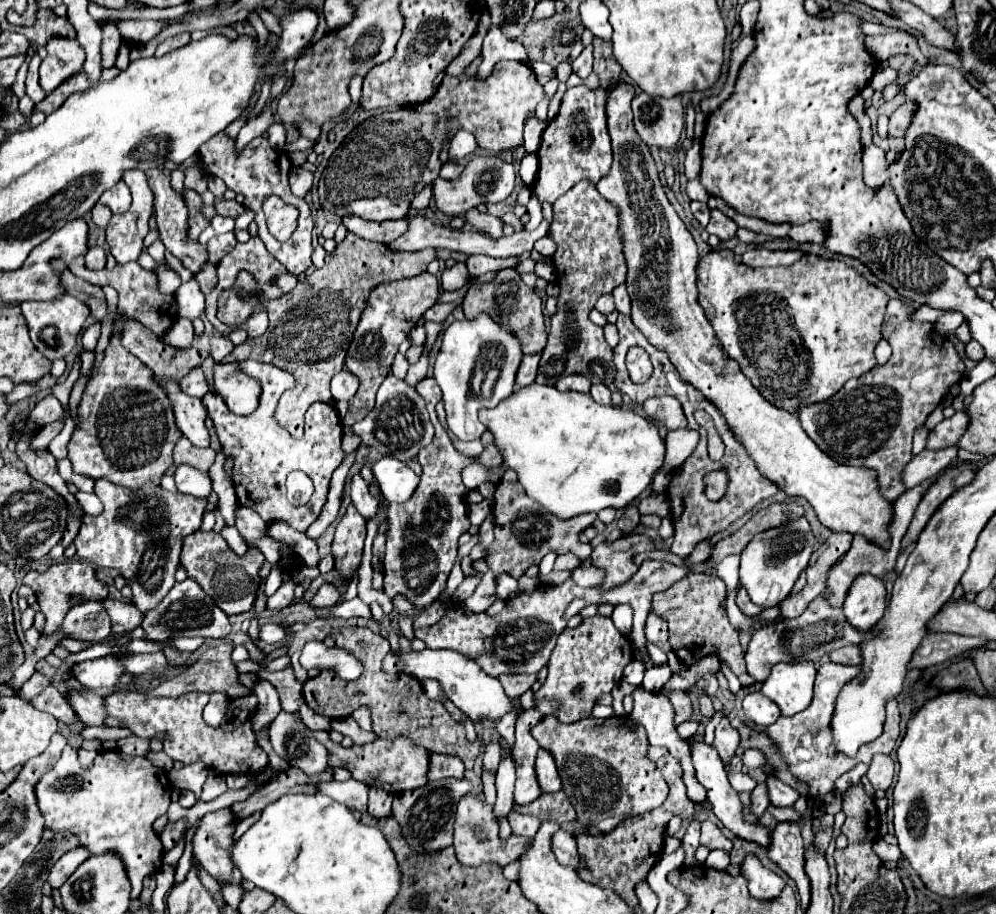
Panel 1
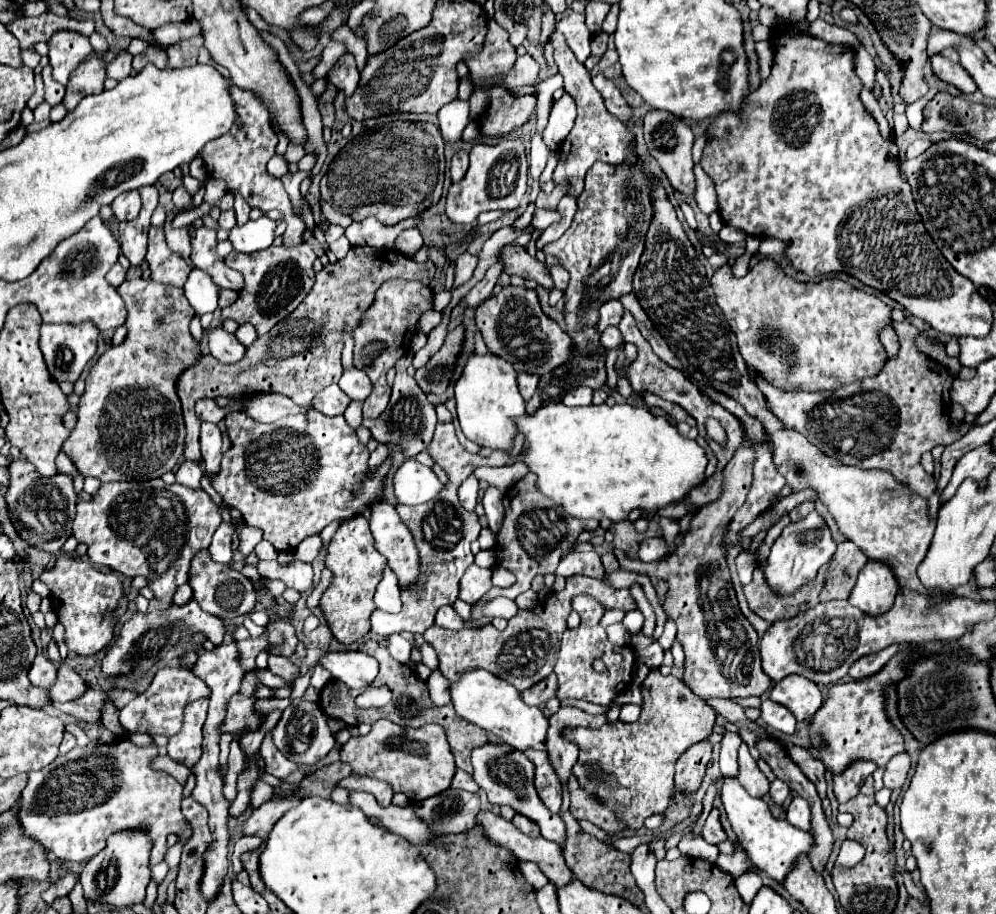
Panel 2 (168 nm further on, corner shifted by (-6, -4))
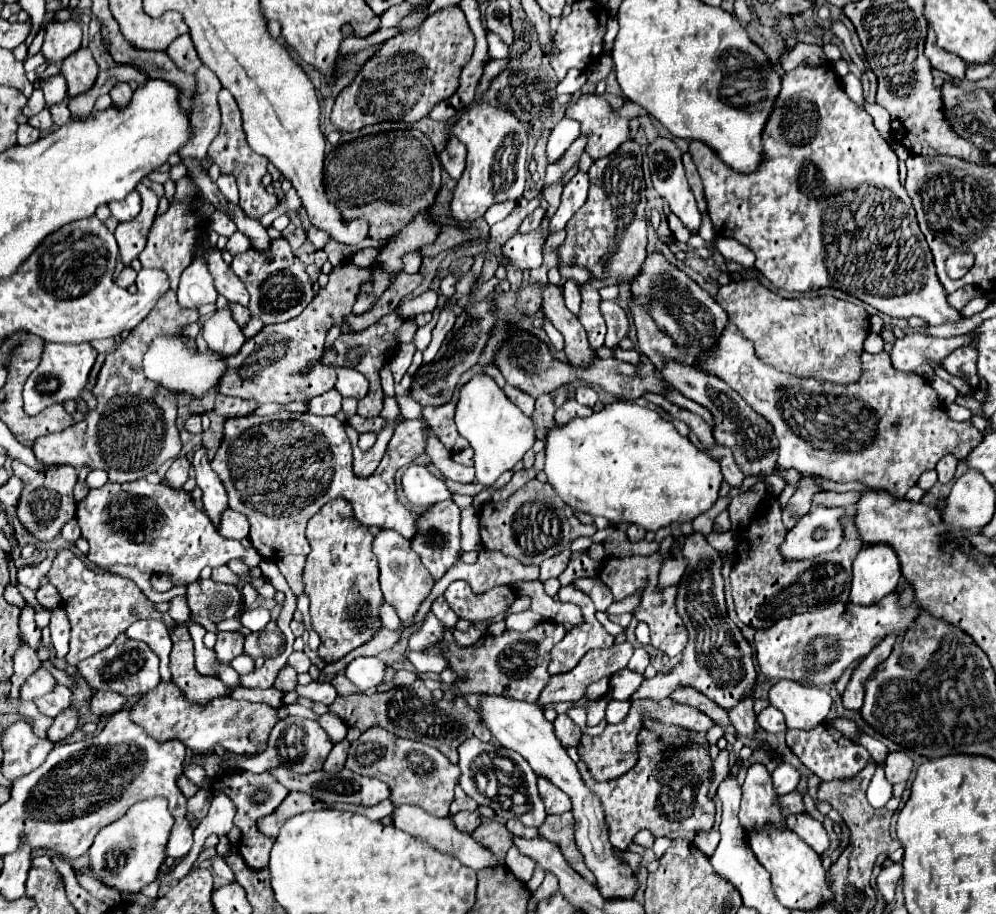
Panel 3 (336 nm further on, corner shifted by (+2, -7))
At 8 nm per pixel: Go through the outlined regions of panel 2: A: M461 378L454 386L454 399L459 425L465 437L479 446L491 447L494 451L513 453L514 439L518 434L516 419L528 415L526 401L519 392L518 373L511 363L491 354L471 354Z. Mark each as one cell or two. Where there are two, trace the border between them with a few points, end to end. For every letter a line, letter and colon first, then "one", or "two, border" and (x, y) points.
A: one

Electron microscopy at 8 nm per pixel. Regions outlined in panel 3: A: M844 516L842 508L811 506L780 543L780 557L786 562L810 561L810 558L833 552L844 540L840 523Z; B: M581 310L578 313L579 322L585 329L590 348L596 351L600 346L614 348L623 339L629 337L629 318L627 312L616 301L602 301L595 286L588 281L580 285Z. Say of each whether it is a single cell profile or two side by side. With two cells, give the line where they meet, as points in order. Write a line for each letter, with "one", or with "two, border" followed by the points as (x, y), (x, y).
A: one
B: two, border (601, 300), (599, 308), (605, 323), (603, 344)

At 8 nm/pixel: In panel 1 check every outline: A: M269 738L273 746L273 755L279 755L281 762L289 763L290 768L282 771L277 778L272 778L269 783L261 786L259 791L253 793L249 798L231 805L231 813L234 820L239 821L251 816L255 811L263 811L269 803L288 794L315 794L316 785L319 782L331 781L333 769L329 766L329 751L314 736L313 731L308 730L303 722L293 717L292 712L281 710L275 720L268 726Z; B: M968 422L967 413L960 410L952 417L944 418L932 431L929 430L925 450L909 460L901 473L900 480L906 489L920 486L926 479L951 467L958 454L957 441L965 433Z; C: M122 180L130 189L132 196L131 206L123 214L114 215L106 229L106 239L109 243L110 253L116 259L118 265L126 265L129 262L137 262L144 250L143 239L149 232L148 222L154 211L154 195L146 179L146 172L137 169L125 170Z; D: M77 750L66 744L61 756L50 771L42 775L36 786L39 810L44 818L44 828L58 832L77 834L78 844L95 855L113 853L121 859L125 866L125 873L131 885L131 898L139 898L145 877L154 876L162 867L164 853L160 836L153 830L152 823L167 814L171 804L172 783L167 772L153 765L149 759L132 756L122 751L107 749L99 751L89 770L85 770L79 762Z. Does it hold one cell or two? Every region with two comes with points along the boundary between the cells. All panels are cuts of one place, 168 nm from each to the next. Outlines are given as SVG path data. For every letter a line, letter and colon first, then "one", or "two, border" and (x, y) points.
A: two, border (290, 767), (297, 766), (308, 775), (317, 774), (326, 768), (330, 768)
B: two, border (955, 446), (950, 445), (943, 448), (925, 450)
C: one
D: one

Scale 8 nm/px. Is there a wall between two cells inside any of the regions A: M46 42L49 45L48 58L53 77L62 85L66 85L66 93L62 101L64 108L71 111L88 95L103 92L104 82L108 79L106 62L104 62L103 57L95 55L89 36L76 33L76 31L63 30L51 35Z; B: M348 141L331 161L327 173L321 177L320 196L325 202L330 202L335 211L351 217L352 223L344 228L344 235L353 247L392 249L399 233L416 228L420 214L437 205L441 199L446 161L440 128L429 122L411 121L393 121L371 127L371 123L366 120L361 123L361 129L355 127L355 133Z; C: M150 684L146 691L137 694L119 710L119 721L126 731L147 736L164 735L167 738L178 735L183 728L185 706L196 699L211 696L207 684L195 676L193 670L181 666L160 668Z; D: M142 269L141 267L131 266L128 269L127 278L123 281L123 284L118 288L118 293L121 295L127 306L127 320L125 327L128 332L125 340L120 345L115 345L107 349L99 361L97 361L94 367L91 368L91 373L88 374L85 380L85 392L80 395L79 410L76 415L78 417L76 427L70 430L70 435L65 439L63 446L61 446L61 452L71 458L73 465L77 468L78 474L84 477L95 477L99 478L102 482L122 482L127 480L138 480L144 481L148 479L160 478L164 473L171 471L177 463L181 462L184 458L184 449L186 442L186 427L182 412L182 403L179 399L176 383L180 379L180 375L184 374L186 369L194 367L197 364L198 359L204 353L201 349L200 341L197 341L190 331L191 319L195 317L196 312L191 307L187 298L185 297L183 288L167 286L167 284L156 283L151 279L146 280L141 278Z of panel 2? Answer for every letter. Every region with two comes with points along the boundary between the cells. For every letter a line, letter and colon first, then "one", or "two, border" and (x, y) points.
A: two, border (94, 55), (92, 54), (85, 58), (70, 73), (66, 84)
B: two, border (419, 216), (410, 216), (393, 225), (384, 224), (374, 216), (352, 222)
C: one
D: one

